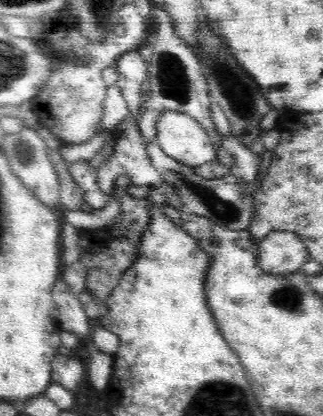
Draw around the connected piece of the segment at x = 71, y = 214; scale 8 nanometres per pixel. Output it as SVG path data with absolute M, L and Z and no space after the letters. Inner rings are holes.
M110 194L109 201L102 209L94 209L91 213L84 213L83 211L67 211L61 209L64 220L70 223L79 231L94 230L103 226L108 226L112 223L115 217L121 212L119 201L117 197Z

